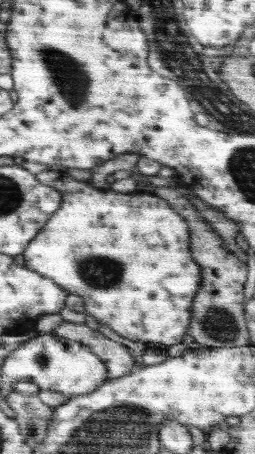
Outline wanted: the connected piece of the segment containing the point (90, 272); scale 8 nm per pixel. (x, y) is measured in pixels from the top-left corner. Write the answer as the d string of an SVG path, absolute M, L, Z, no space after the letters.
M54 170L42 171L40 174L36 174L36 178L41 183L45 183L48 186L56 186L56 190L60 190L64 194L64 198L68 196L68 204L62 204L58 210L51 217L51 220L44 226L42 232L38 234L30 242L30 245L24 250L24 253L20 256L20 261L29 270L39 272L47 278L53 280L59 284L60 287L64 287L70 295L78 294L81 298L84 298L84 307L89 315L92 315L98 323L107 325L110 330L115 332L124 338L134 340L136 342L143 342L145 344L154 342L154 344L162 344L169 347L172 344L180 344L184 335L189 333L190 322L192 321L192 302L196 294L200 291L202 285L202 268L194 262L192 259L190 248L188 244L188 223L186 219L176 213L172 206L168 204L168 201L158 197L154 192L136 190L133 193L120 194L120 192L110 192L106 189L96 190L96 188L90 188L91 184L84 184L84 182L78 182L70 176L64 176L60 172L54 172Z

